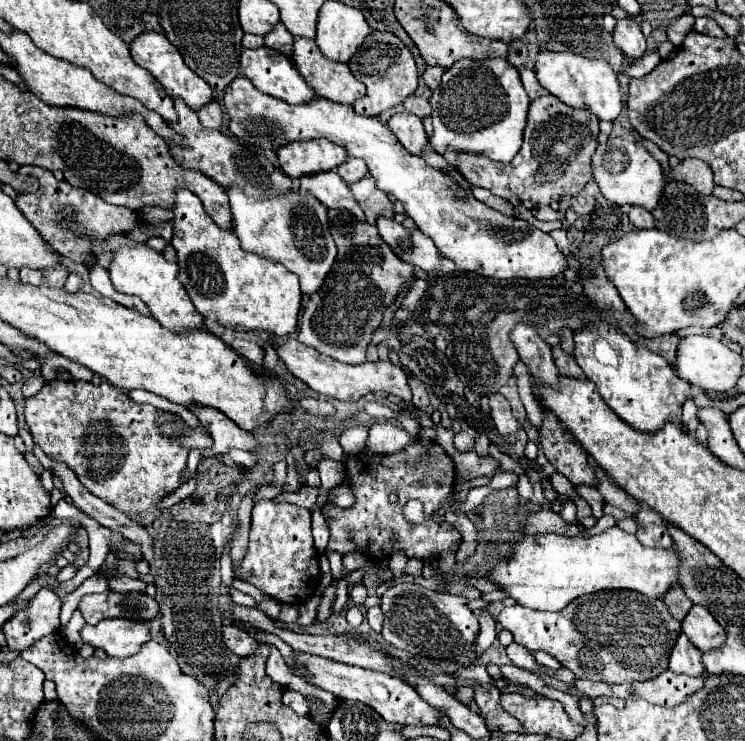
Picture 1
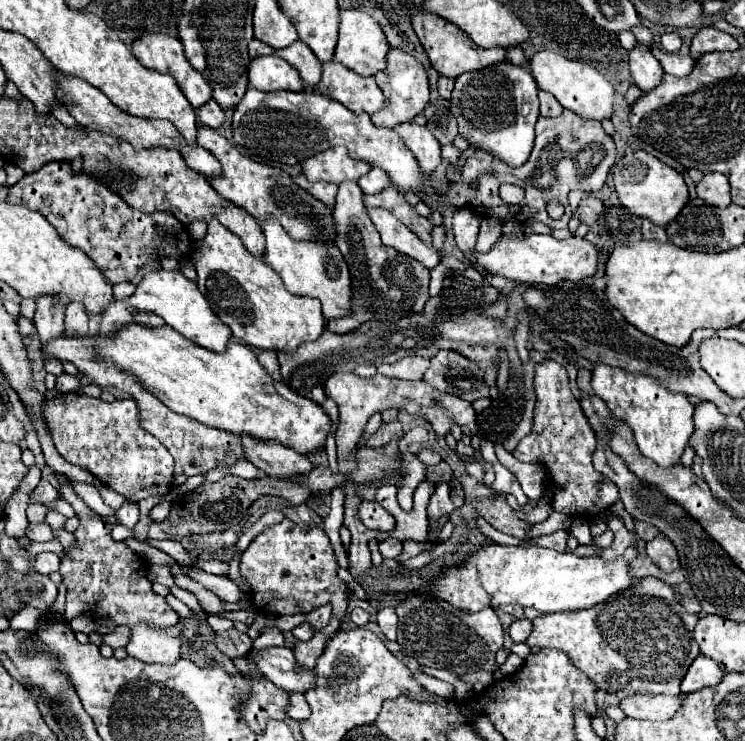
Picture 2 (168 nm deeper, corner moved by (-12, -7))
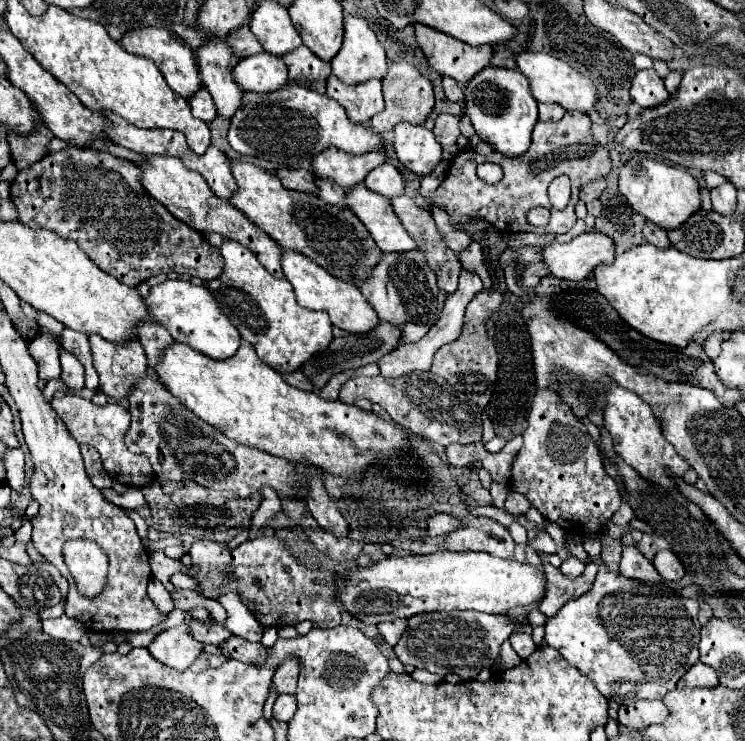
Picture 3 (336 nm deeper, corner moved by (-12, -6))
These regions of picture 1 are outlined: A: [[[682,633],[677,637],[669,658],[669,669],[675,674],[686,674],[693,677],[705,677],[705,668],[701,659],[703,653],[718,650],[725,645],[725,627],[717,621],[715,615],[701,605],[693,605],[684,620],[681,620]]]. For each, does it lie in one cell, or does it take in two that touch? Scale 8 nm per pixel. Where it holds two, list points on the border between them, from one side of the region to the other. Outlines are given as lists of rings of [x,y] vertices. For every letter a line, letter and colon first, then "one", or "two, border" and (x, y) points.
A: two, border (682, 633), (692, 644), (703, 652)

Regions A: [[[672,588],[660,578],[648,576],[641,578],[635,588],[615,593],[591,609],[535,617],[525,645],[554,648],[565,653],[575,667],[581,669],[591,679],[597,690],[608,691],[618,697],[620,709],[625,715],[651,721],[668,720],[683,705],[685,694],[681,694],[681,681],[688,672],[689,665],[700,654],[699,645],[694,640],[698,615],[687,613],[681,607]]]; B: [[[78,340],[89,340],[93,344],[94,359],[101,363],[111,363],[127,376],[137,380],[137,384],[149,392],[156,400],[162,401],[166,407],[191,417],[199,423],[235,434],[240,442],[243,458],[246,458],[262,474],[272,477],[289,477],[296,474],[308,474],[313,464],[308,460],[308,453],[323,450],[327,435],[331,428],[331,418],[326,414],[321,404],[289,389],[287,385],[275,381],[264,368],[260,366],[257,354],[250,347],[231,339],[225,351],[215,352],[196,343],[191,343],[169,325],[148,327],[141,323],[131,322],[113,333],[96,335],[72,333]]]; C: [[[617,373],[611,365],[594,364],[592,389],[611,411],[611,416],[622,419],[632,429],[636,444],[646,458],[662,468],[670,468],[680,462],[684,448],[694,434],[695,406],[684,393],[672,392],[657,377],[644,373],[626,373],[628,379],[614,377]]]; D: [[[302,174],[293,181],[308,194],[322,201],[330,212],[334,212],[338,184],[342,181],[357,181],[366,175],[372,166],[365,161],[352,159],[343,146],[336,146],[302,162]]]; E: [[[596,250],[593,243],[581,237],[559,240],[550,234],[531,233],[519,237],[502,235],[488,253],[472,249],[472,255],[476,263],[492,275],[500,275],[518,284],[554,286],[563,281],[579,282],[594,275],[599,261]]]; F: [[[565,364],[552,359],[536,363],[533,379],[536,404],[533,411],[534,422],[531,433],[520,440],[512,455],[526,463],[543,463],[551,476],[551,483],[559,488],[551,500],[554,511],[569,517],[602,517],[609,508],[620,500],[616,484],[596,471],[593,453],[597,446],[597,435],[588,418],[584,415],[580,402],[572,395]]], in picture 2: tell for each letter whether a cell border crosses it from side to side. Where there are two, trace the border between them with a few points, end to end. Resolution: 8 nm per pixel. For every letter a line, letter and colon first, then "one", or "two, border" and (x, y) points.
A: two, border (681, 694), (650, 695), (639, 693), (625, 696), (620, 700)
B: two, border (235, 434), (247, 433), (255, 438), (276, 440), (300, 453), (306, 454)
C: one
D: two, border (302, 174), (311, 181), (325, 180), (337, 184)
E: one
F: one

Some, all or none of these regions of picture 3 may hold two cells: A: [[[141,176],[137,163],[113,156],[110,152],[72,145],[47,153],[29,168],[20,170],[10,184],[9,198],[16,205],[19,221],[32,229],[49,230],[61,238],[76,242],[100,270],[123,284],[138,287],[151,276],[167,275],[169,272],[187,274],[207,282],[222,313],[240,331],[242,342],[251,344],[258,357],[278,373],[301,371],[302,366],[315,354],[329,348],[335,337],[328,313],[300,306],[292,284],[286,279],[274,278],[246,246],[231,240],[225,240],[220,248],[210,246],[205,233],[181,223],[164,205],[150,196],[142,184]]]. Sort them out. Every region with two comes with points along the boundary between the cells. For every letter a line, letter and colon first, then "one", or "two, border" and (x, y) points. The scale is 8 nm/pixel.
A: two, border (219, 248), (218, 250), (223, 260), (223, 268), (218, 275), (207, 282)

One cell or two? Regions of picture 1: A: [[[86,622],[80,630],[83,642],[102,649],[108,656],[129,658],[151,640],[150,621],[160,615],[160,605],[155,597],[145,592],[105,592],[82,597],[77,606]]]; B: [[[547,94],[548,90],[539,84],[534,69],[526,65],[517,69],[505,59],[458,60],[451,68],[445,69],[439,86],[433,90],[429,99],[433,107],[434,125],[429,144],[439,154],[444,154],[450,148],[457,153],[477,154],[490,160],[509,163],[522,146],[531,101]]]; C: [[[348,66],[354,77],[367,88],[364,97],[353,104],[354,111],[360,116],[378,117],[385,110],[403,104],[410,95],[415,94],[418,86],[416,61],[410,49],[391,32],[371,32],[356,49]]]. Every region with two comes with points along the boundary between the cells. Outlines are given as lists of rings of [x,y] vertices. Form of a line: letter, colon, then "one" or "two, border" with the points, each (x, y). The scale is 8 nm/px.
A: two, border (149, 622), (133, 618), (109, 617), (97, 624), (86, 624)
B: two, border (519, 69), (518, 76), (530, 101)
C: one

